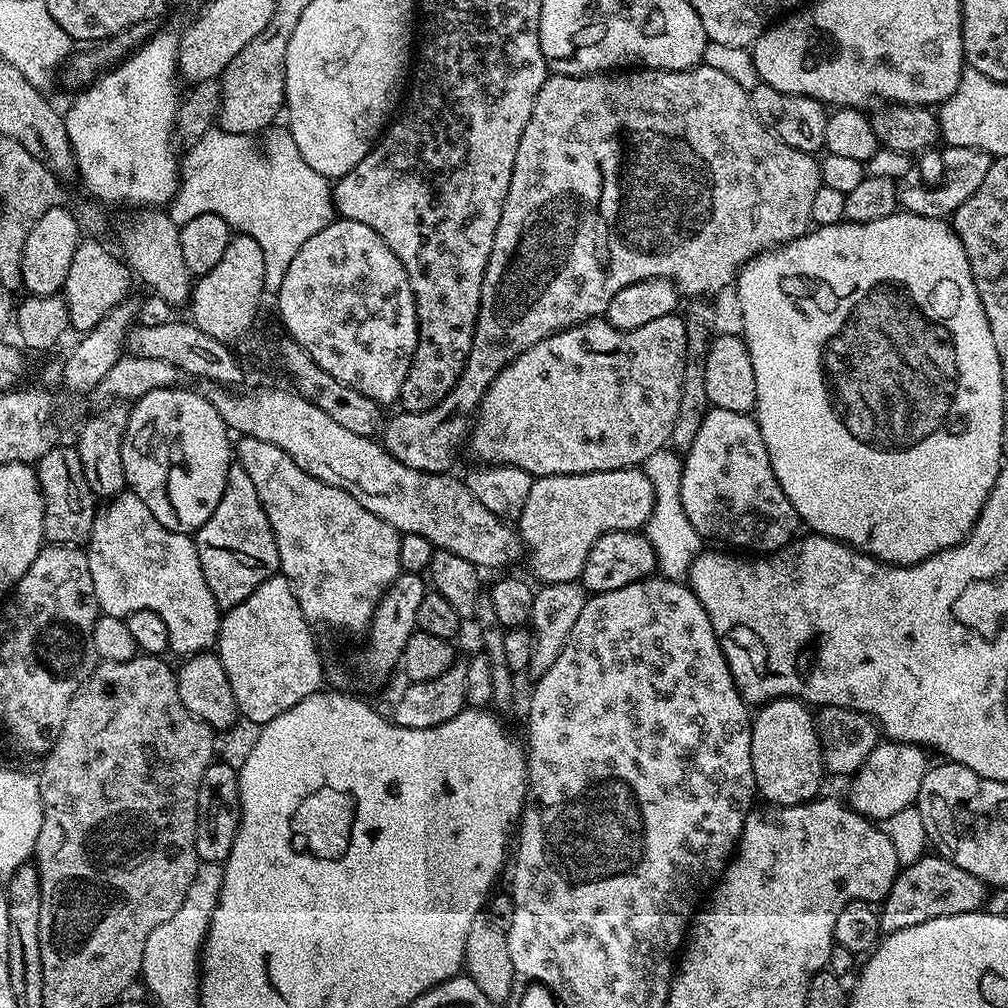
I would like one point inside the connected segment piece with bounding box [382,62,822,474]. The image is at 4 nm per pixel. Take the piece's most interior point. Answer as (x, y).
(619, 177)

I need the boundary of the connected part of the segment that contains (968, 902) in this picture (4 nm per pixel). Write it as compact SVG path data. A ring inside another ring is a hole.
M925 854L920 860L897 871L890 890L878 908L880 931L887 934L906 930L906 926L918 926L918 922L930 922L930 918L981 911L985 907L984 899L988 892L990 893L989 885L970 874L970 870L954 866L954 862L950 862L945 856Z

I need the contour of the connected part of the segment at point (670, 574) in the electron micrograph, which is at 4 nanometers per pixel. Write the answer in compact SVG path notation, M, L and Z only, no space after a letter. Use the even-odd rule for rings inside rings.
M662 447L650 458L646 458L642 470L646 478L650 478L650 486L654 486L654 510L642 532L647 536L650 546L654 546L656 566L659 575L666 580L687 581L688 571L692 565L693 549L688 549L690 529L688 519L682 510L682 470L681 457L675 451Z

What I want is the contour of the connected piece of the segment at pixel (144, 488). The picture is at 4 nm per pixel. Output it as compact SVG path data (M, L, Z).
M184 387L150 390L131 405L122 438L122 466L125 485L146 502L146 510L150 510L162 526L192 534L214 514L214 506L218 506L222 498L228 470L234 463L234 444L231 439L228 441L230 430L207 395L200 393L199 396Z

